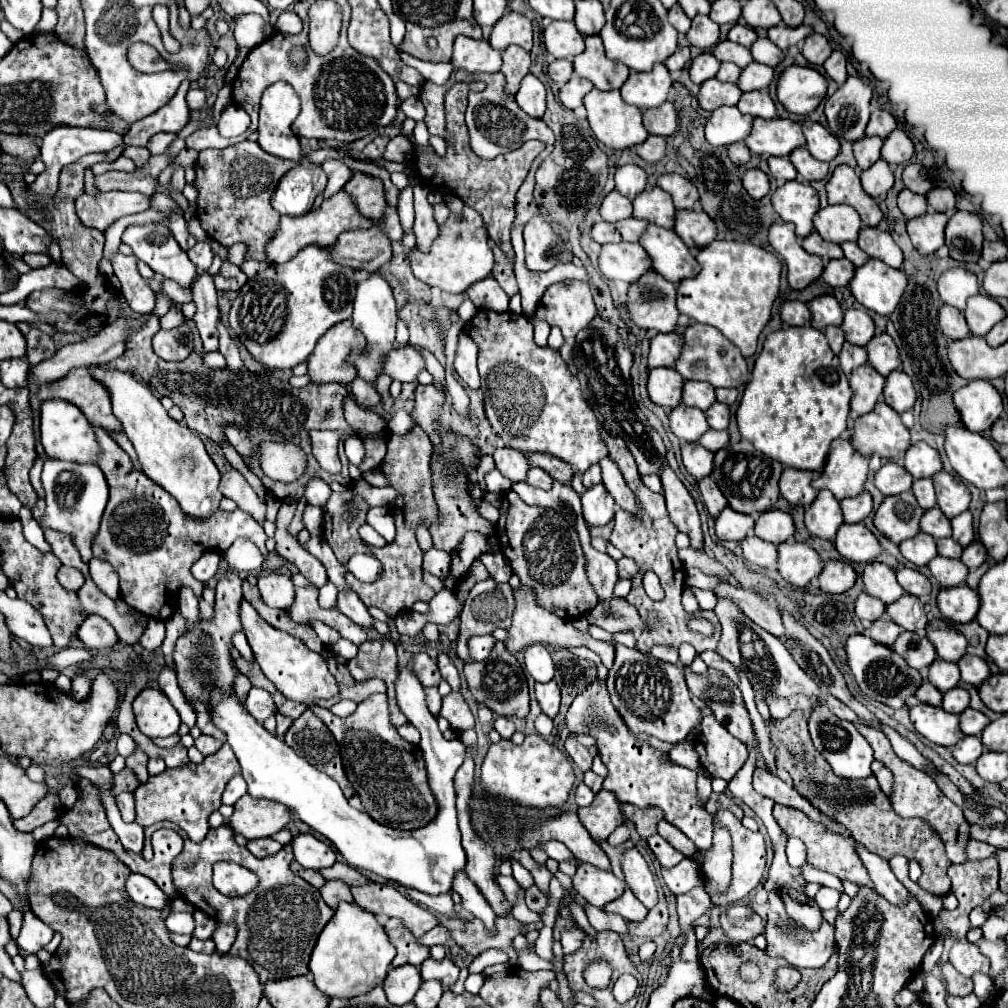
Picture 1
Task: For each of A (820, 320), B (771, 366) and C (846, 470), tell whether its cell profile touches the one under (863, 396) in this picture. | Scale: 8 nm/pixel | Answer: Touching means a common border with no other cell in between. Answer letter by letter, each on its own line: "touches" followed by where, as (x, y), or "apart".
A: apart
B: touches (850, 387)
C: apart

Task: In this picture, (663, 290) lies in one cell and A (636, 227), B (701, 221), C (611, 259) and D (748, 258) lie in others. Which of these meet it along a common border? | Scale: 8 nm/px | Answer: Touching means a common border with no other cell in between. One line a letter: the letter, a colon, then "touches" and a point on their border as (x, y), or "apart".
A: apart
B: apart
C: touches (640, 276)
D: touches (675, 300)

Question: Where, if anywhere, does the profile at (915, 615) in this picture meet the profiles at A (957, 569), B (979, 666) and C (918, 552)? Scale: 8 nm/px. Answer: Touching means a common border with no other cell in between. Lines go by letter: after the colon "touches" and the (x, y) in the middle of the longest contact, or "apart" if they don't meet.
A: apart
B: apart
C: apart

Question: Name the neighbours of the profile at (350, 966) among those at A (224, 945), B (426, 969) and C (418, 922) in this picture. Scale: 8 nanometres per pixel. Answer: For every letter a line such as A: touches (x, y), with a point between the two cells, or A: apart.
A: apart
B: apart
C: touches (366, 910)

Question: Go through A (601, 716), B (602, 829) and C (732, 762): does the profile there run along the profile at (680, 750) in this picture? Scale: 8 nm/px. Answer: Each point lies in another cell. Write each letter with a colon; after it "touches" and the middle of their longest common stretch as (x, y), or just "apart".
A: touches (680, 765)
B: apart
C: touches (697, 753)

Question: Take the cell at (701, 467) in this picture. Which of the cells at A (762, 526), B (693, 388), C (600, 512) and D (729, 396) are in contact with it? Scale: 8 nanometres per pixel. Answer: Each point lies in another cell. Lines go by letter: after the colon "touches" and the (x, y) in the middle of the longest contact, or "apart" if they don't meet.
A: apart
B: apart
C: apart
D: apart

